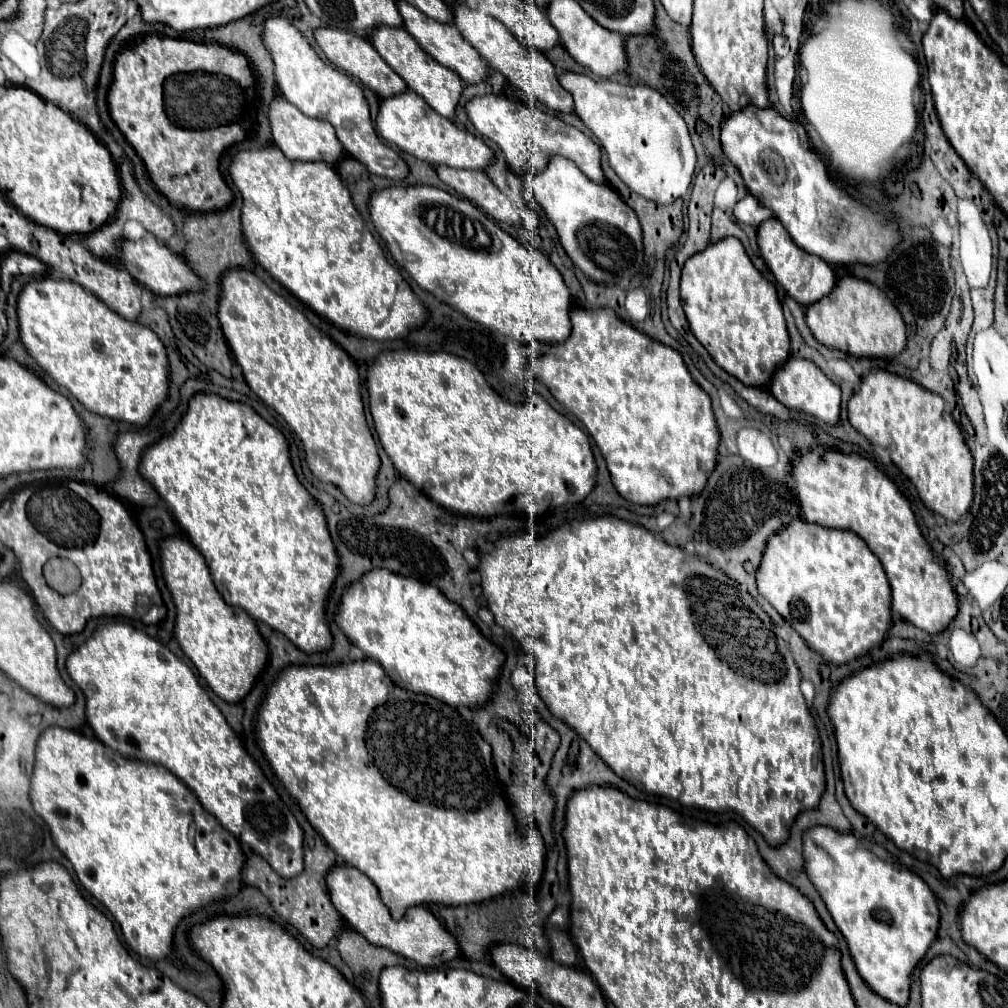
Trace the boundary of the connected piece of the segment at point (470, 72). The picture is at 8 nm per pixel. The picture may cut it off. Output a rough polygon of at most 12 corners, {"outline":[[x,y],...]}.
{"outline":[[397,1],[405,31],[465,83],[485,79],[487,63],[451,23]]}

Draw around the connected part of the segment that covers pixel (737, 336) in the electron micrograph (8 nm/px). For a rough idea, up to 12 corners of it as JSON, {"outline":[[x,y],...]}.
{"outline":[[735,237],[683,267],[711,357],[765,385],[789,357],[775,287]]}

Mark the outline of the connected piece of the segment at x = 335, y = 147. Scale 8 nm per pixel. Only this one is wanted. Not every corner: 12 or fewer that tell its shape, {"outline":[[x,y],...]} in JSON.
{"outline":[[281,95],[267,119],[289,159],[337,163],[333,125],[305,117]]}

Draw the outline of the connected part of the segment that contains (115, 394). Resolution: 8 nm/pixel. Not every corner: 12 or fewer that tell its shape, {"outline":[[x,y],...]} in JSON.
{"outline":[[73,281],[17,299],[19,339],[91,413],[145,425],[159,337]]}

